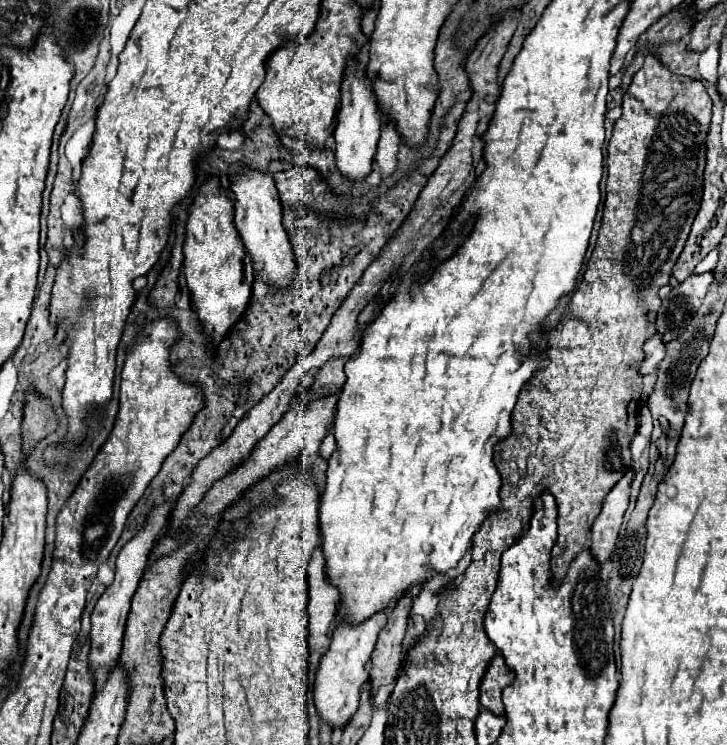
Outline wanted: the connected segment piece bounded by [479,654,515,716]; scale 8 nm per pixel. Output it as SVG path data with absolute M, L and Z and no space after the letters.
M495 654L495 658L491 660L491 664L481 680L481 688L479 688L481 690L481 696L479 696L481 706L497 716L503 716L505 708L501 702L501 692L513 680L515 680L515 672L505 664L501 654Z

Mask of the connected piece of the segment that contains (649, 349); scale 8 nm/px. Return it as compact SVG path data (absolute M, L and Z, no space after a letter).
M655 334L653 338L649 338L645 342L643 350L645 350L645 360L639 366L639 374L641 376L647 376L647 374L653 374L657 370L659 362L665 358L665 342L663 342L663 336L661 334Z

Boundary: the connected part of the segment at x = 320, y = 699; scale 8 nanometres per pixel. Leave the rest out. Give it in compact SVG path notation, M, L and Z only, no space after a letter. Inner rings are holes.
M373 614L369 622L361 624L349 624L349 622L339 622L329 650L323 654L319 668L317 668L317 678L315 678L315 706L317 714L327 720L331 726L345 726L349 718L355 714L359 706L359 690L363 682L367 682L369 674L365 672L365 664L371 658L373 646L377 642L377 634L387 622L387 614Z

